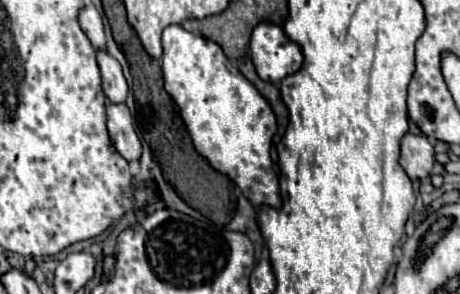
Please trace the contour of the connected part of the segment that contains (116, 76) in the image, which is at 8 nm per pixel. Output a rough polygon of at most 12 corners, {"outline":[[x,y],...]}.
{"outline":[[98,52],[102,88],[112,104],[126,102],[128,82],[116,58]]}

